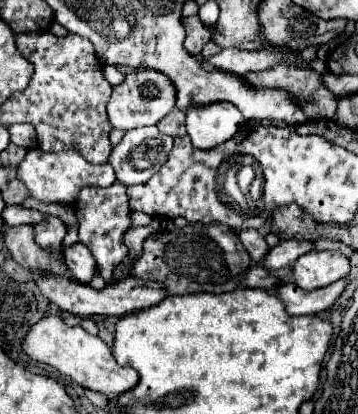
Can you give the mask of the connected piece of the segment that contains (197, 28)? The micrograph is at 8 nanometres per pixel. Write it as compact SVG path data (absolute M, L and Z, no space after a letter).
M190 16L182 20L184 28L186 28L186 40L184 40L184 48L192 54L192 56L200 56L204 44L210 40L210 30L200 22L198 16Z

